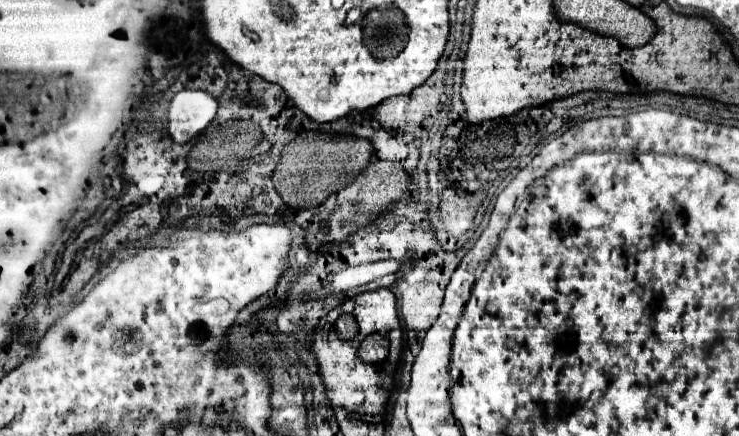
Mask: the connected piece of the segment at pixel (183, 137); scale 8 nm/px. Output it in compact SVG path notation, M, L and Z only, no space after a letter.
M193 89L179 91L167 107L171 139L175 143L189 143L213 121L215 113L217 99L209 93Z

